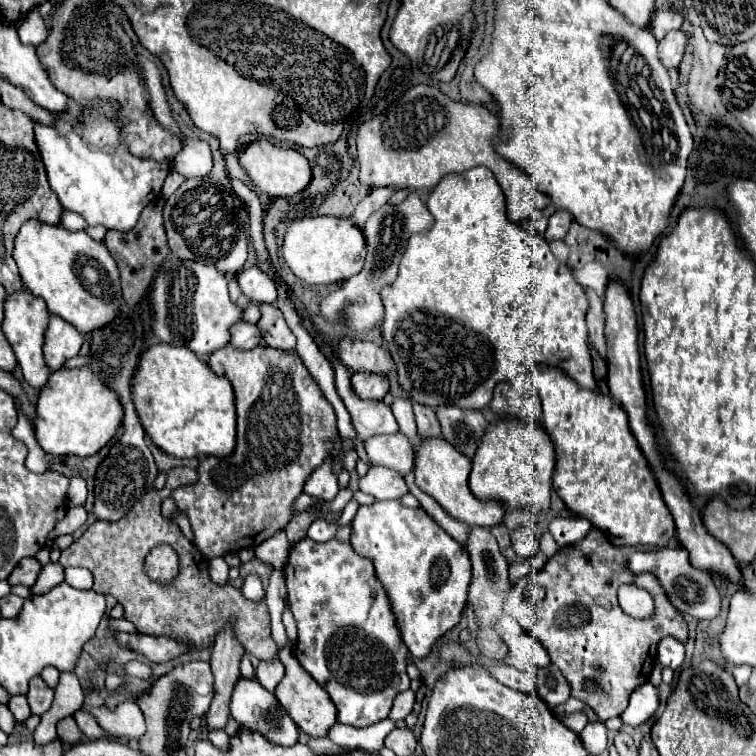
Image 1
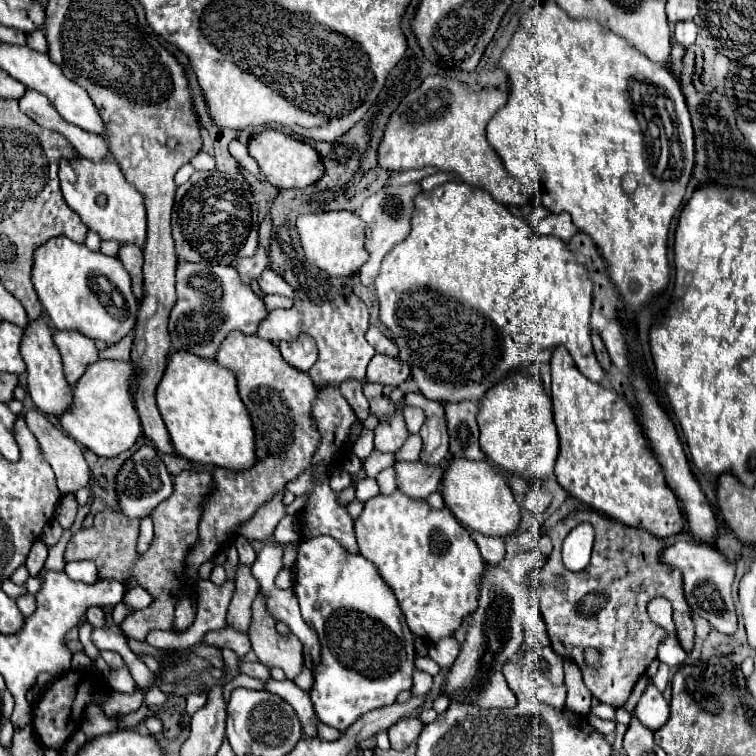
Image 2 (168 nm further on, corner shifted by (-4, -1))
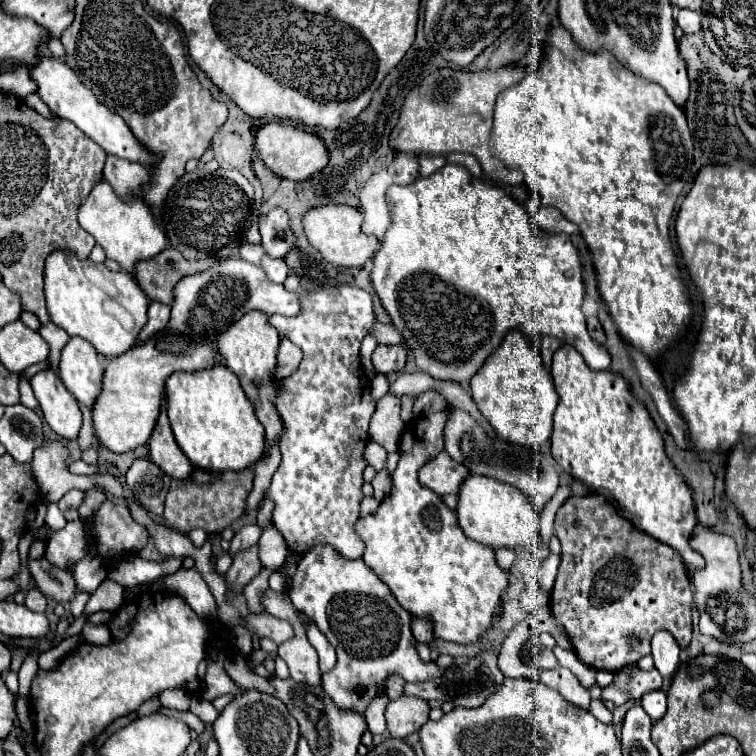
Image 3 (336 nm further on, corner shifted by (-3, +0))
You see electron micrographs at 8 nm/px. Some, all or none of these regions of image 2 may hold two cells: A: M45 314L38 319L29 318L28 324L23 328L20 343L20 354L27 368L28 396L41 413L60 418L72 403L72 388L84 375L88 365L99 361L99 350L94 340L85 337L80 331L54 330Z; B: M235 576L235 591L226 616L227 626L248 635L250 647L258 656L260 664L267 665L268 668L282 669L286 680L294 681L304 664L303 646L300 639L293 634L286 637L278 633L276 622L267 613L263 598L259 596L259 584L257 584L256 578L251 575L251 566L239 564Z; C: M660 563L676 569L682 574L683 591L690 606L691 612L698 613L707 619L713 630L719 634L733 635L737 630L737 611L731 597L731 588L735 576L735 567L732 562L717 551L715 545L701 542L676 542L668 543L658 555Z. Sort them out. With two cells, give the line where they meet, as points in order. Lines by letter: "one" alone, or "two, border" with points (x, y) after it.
A: two, border (53, 331), (53, 343), (59, 353), (63, 377), (71, 385)
B: two, border (258, 595), (253, 602), (252, 618), (249, 621), (247, 634)
C: one

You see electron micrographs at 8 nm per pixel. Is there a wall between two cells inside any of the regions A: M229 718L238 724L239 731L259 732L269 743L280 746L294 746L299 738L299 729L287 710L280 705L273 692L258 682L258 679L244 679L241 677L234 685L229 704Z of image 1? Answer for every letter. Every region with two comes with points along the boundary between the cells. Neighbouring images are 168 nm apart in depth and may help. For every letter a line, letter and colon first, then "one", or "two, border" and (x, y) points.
A: one

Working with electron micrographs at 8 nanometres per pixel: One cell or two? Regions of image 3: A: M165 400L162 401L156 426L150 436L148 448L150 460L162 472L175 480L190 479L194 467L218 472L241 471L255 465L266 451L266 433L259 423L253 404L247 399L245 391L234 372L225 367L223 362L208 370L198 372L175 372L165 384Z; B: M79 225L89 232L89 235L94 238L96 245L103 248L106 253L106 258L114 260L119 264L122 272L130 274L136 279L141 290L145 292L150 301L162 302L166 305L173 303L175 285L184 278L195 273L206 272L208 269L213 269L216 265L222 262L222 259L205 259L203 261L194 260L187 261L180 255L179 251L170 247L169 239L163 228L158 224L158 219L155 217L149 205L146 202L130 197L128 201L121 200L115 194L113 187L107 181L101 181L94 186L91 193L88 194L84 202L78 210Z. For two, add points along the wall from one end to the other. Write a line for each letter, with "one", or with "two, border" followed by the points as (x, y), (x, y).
A: two, border (165, 400), (166, 416), (176, 444), (193, 467)
B: two, border (168, 245), (157, 255), (141, 261), (135, 267), (135, 277)

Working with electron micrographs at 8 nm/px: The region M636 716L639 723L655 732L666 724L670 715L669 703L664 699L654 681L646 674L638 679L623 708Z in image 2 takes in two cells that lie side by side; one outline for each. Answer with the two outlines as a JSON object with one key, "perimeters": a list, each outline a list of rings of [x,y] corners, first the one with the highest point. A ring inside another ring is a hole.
{"perimeters":[[[[644,674],[642,677],[640,677],[640,679],[638,679],[636,685],[634,685],[634,690],[632,691],[628,701],[625,701],[625,707],[623,709],[627,710],[631,714],[633,714],[634,706],[636,706],[636,703],[642,696],[642,692],[644,692],[644,688],[647,684],[647,678],[647,675]]],[[[647,678],[644,692],[634,706],[632,715],[636,716],[639,723],[653,732],[666,724],[670,715],[669,703],[654,685],[653,679]]]]}

